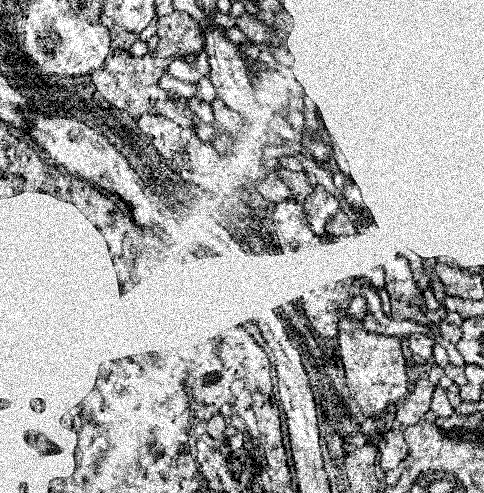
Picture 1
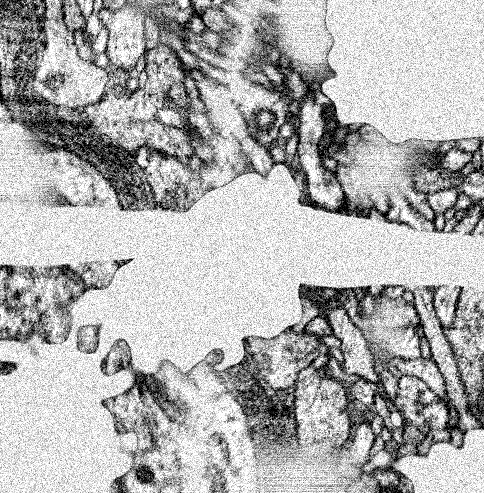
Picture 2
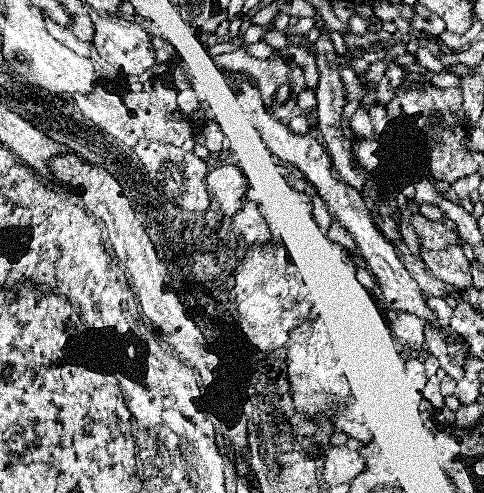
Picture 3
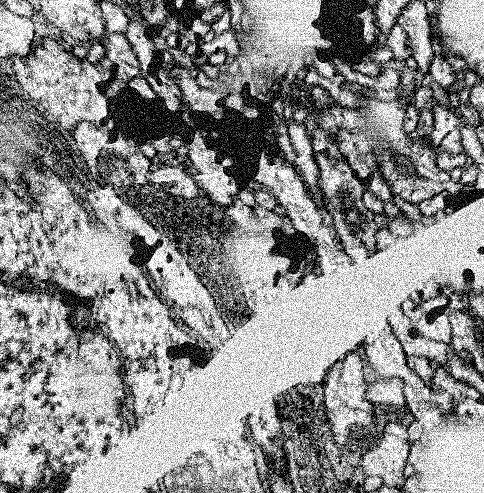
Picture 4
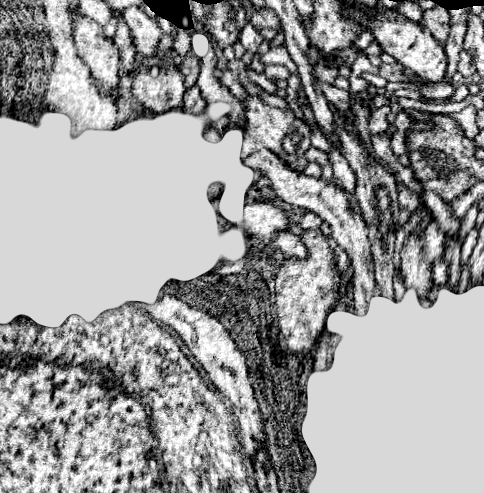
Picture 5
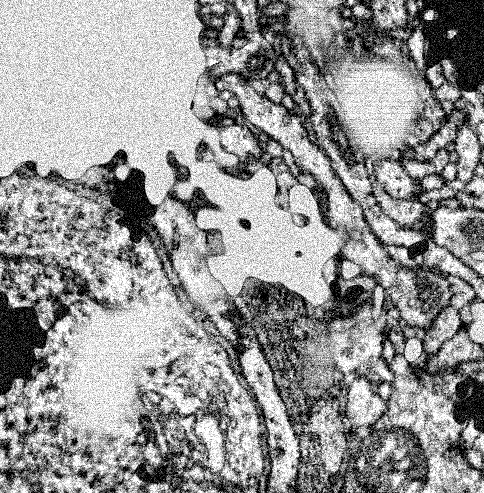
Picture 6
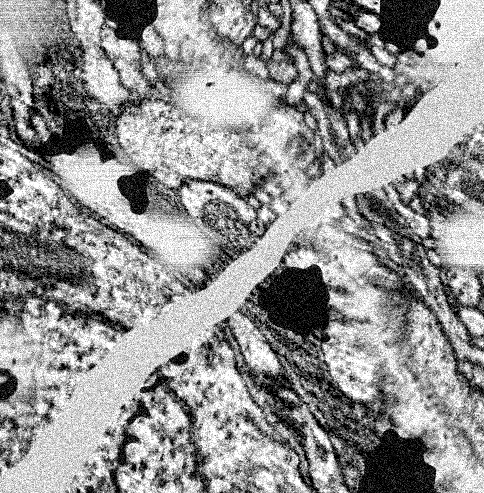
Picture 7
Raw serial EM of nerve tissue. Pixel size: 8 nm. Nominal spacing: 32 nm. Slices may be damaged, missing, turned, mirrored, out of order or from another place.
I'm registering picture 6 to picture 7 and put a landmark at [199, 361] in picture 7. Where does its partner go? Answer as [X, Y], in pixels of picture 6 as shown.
[116, 266]

